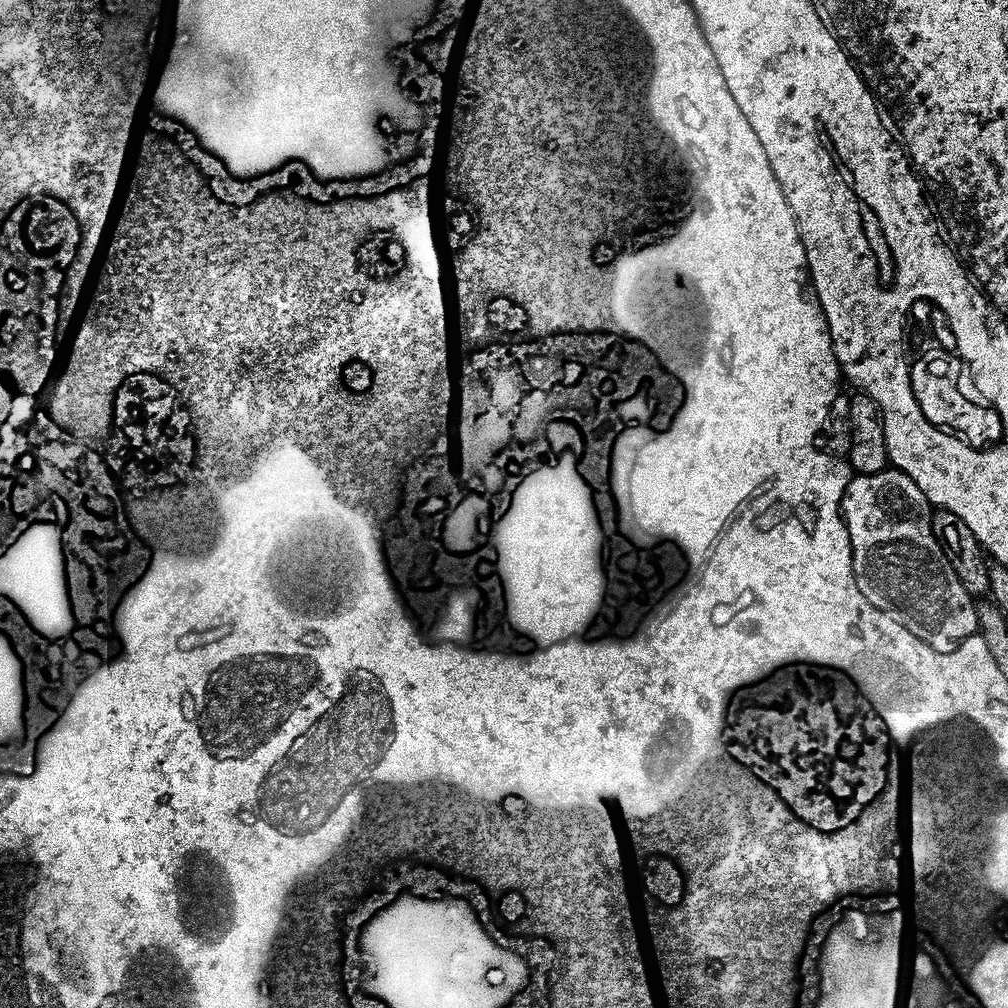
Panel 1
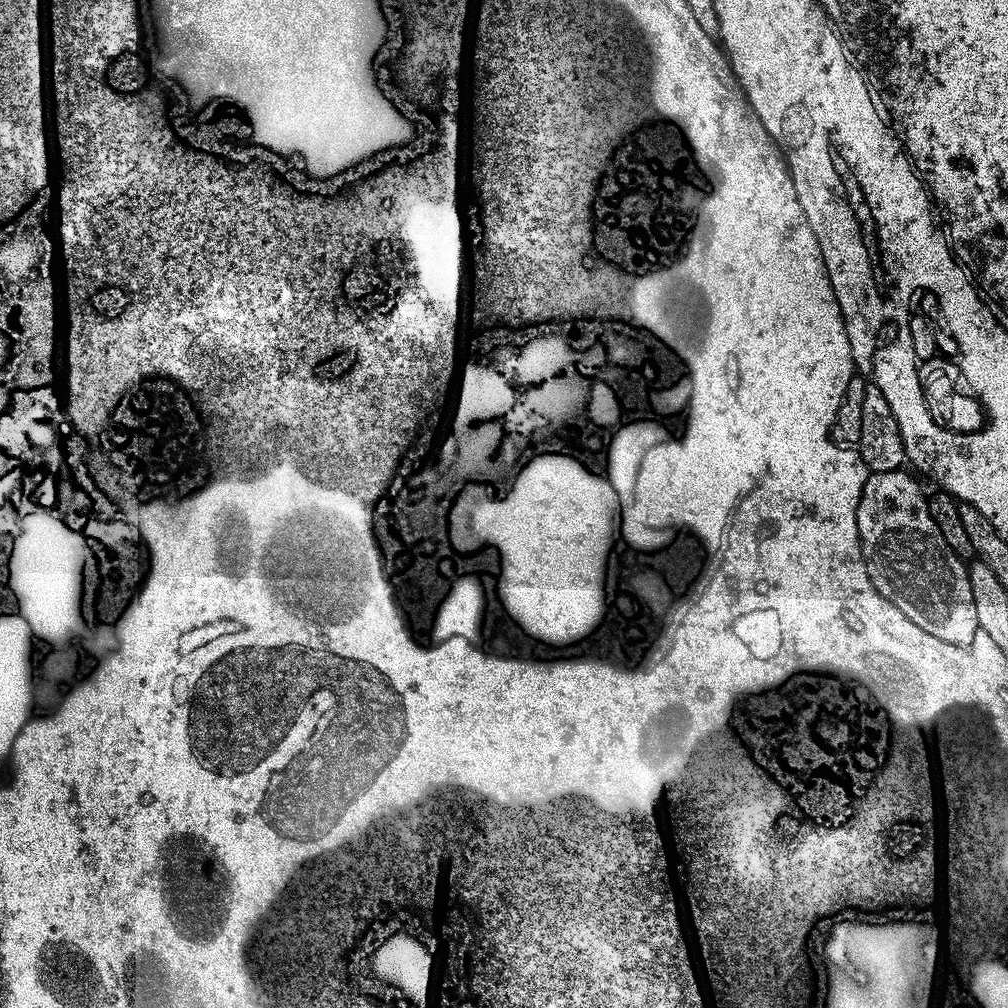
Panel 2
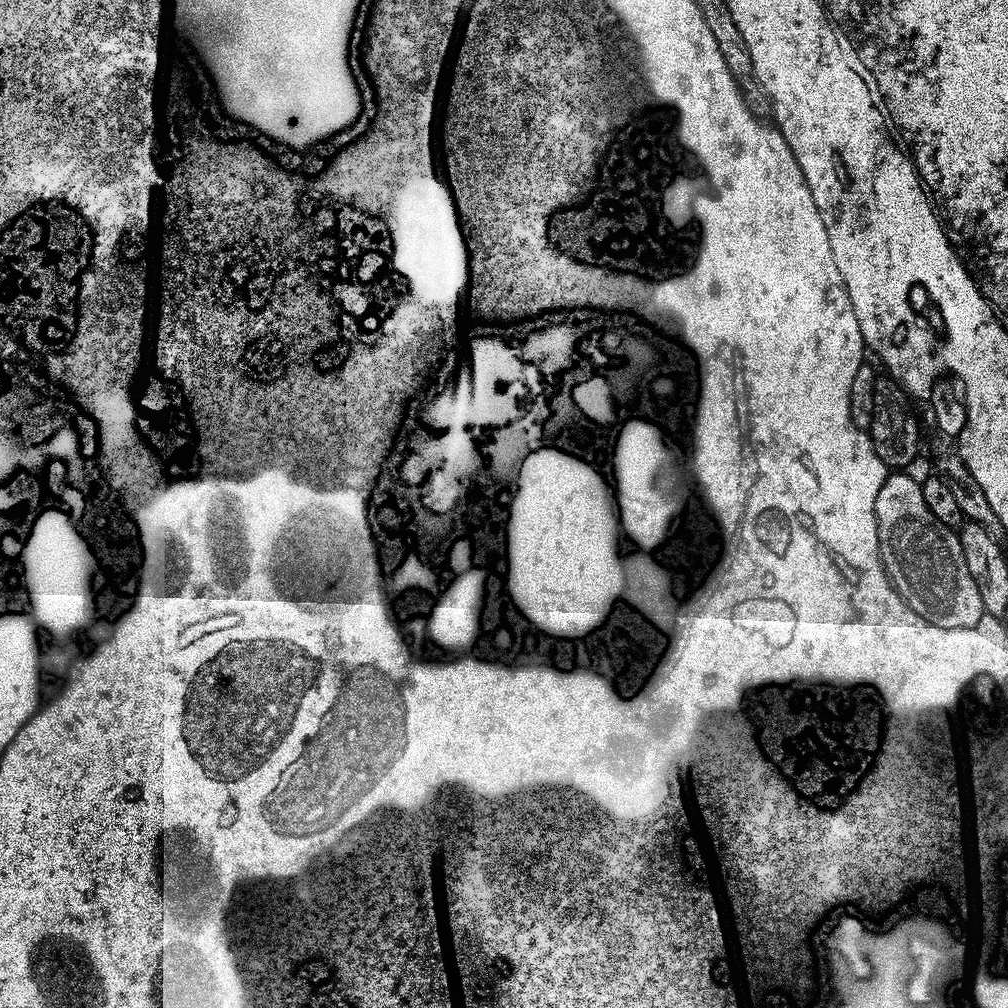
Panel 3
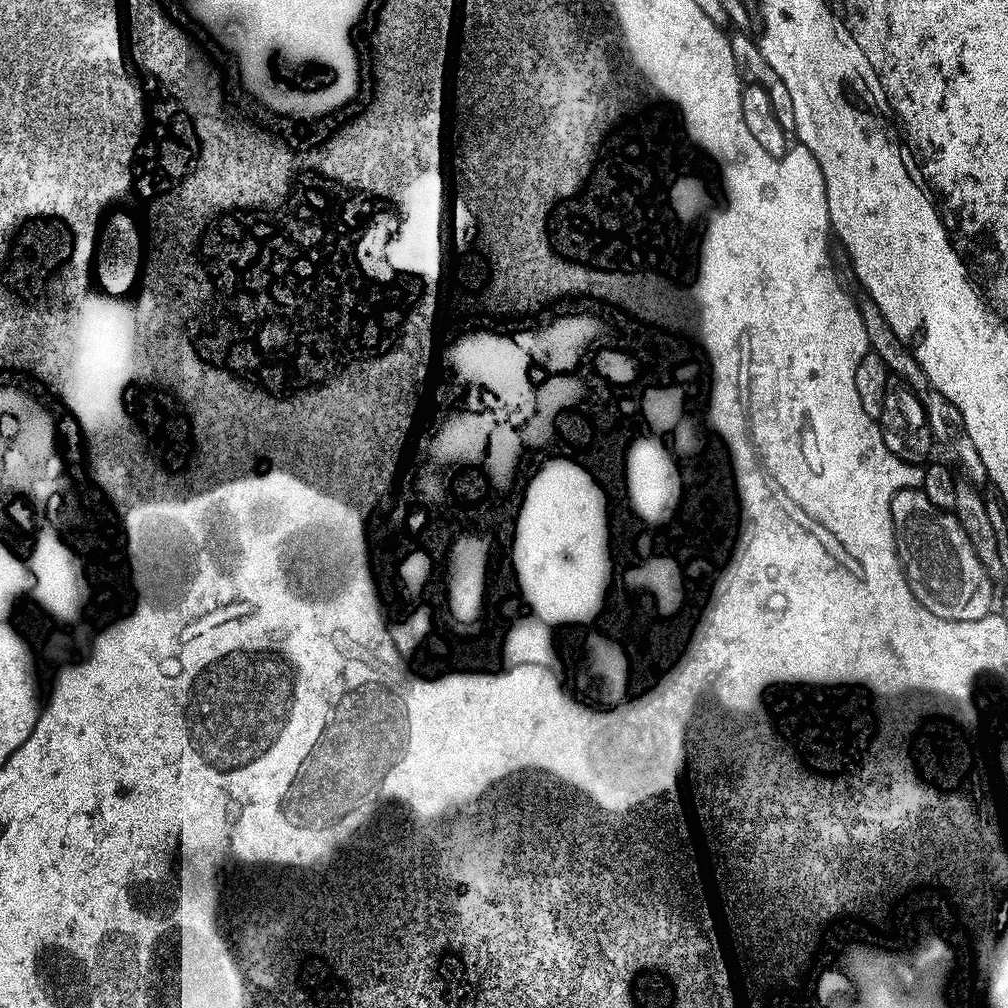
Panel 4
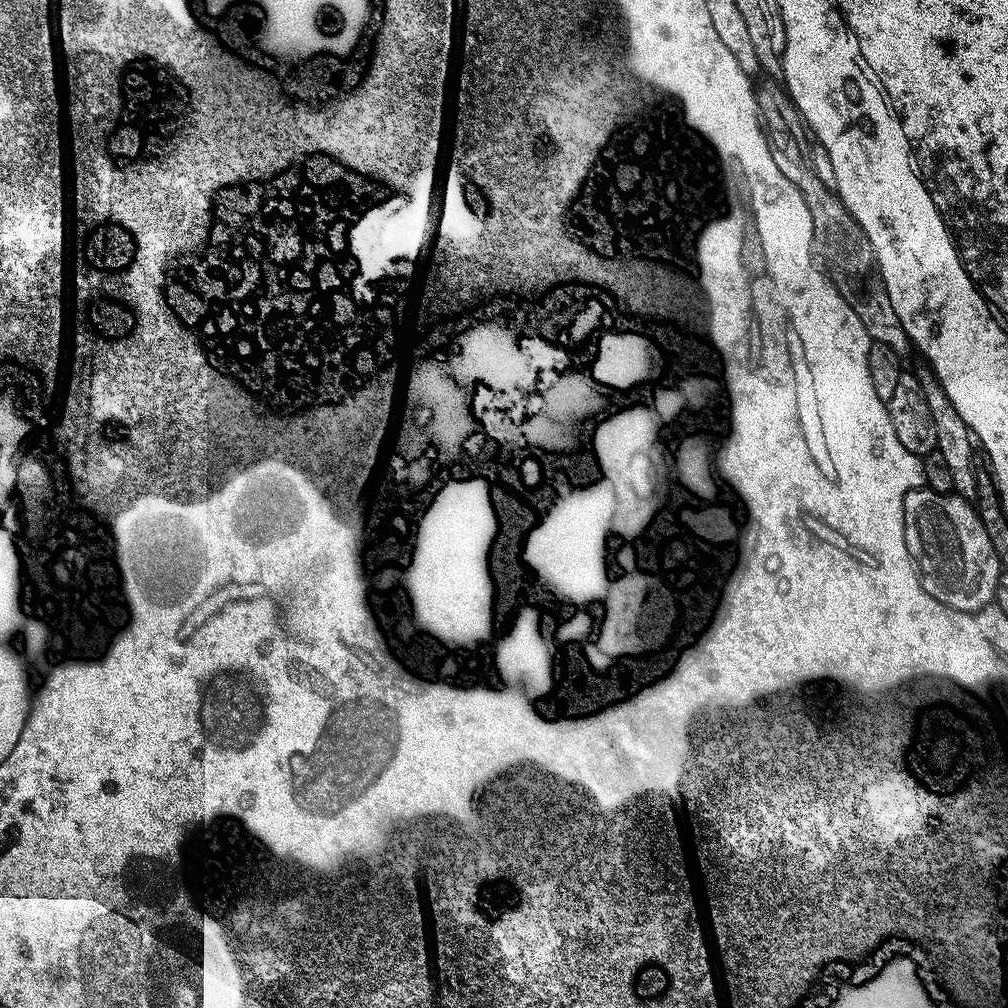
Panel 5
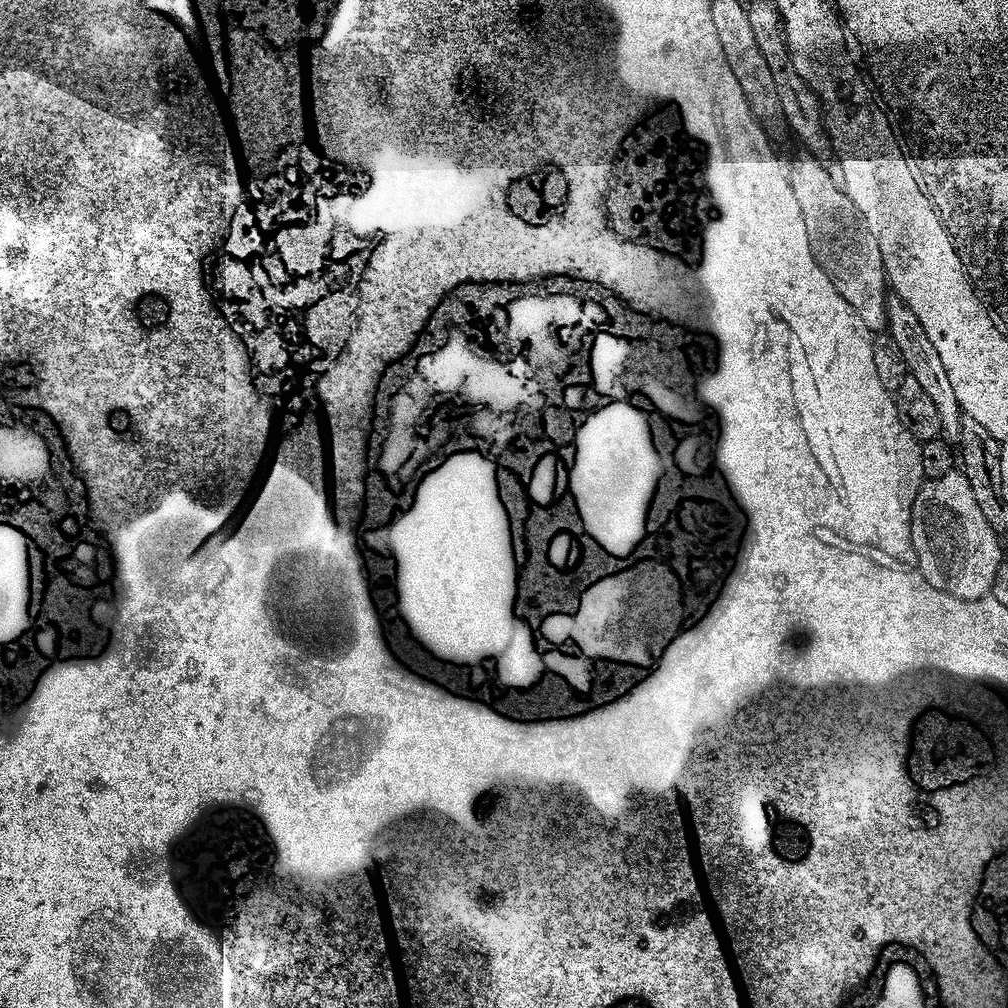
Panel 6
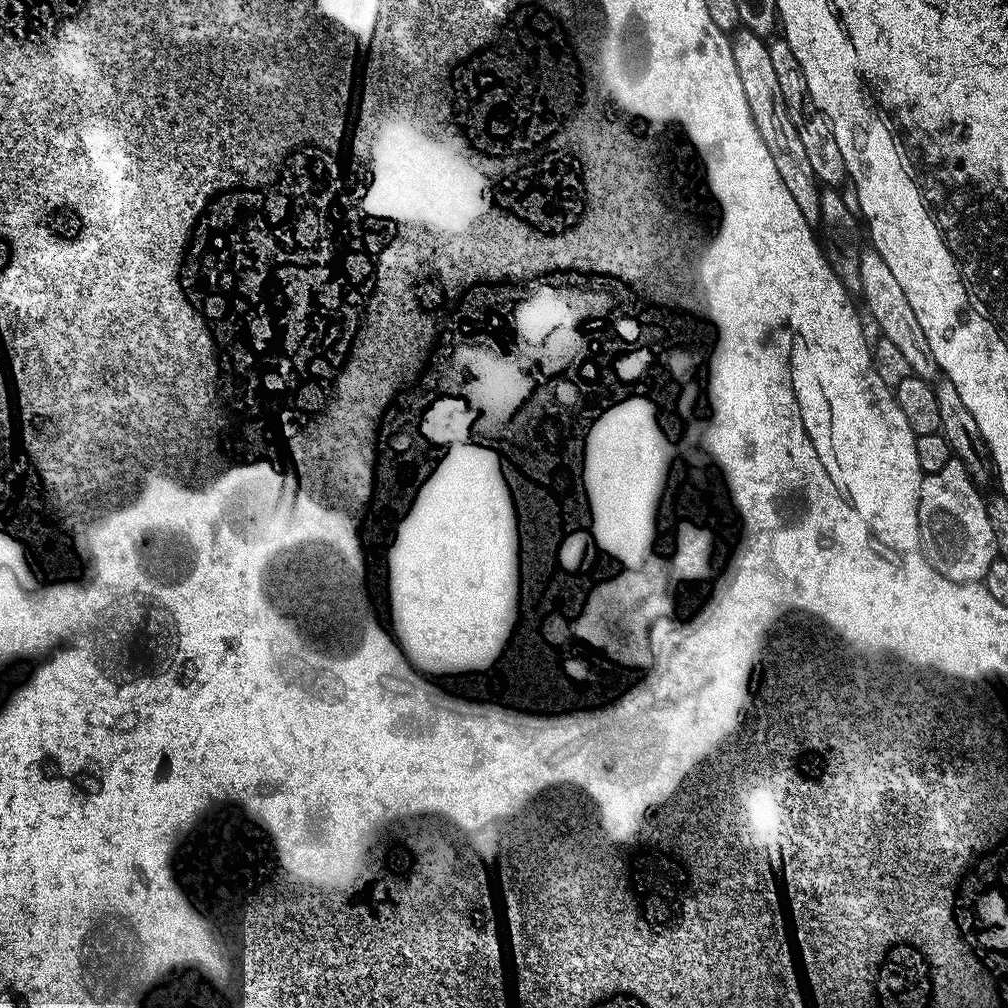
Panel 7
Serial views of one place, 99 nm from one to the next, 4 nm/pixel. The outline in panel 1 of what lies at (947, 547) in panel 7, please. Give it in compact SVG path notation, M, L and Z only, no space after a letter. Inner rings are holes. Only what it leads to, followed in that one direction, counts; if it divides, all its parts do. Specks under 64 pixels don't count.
M895 470L869 476L853 475L840 503L840 515L844 517L850 538L854 578L858 582L858 590L862 590L862 598L866 598L870 606L890 614L894 622L902 622L910 634L939 652L957 651L964 641L977 635L974 597L964 589L962 582L958 582L958 574L954 574L944 556L932 529L929 502L909 476Z

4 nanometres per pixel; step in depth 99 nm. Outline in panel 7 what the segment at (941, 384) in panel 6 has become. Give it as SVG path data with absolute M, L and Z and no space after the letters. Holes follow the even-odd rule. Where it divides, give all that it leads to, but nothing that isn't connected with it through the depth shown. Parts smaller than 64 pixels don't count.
M872 250L860 260L860 288L864 291L864 300L868 303L868 312L876 319L880 327L879 335L883 339L894 342L902 354L904 364L907 365L915 375L929 382L935 381L938 376L936 360L932 357L932 351L928 345L928 333L922 330L920 315L910 306L906 298L904 286L894 278L890 266L880 257L879 251Z

